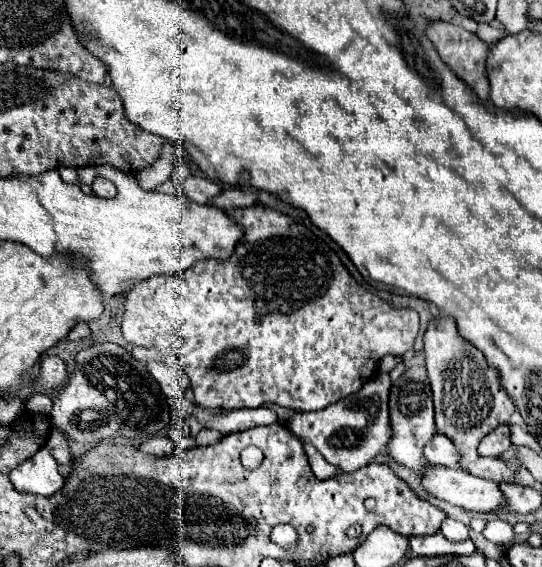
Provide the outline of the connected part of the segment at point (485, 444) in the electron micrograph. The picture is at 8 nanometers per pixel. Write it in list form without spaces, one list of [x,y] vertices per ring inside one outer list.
[[[498,426],[494,428],[488,436],[484,436],[484,440],[478,446],[480,456],[500,456],[504,454],[508,448],[512,446],[510,440],[510,426]]]

